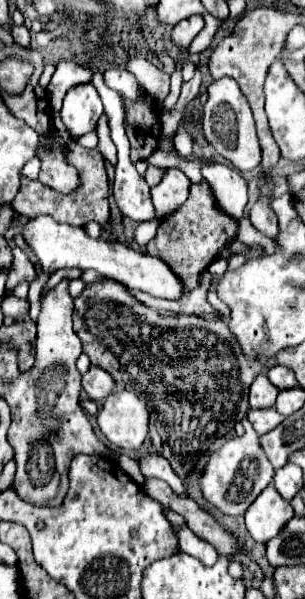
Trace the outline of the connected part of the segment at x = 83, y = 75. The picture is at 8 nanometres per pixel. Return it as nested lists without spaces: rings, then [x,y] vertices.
[[[58,62],[56,66],[56,72],[46,88],[48,92],[48,100],[50,100],[50,108],[52,110],[60,110],[60,104],[62,104],[62,98],[64,98],[64,92],[76,84],[84,84],[84,82],[90,82],[92,74],[90,70],[82,68],[80,64],[76,62]]]

